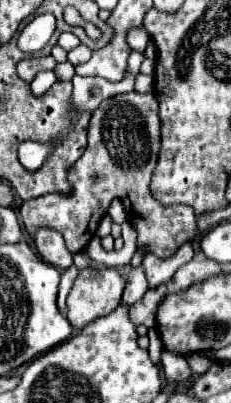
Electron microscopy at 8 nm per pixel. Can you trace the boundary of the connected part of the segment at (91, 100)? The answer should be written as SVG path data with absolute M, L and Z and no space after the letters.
M132 50L128 58L128 73L120 83L112 83L112 81L104 81L100 77L74 77L74 89L72 89L72 97L70 97L70 107L74 113L88 113L92 115L98 105L114 95L122 93L130 93L134 91L134 77L138 77L140 71L140 63L142 63L144 55Z

